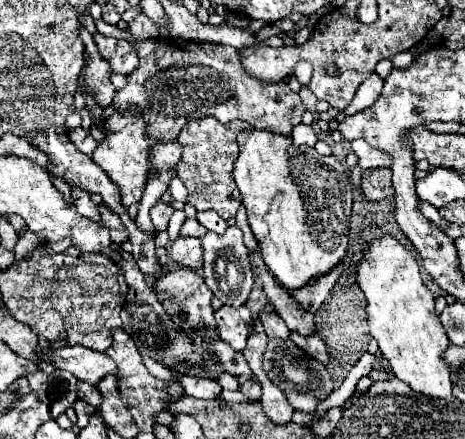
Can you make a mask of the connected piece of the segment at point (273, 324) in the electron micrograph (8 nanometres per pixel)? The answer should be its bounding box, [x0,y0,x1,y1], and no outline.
[263,313,289,341]

